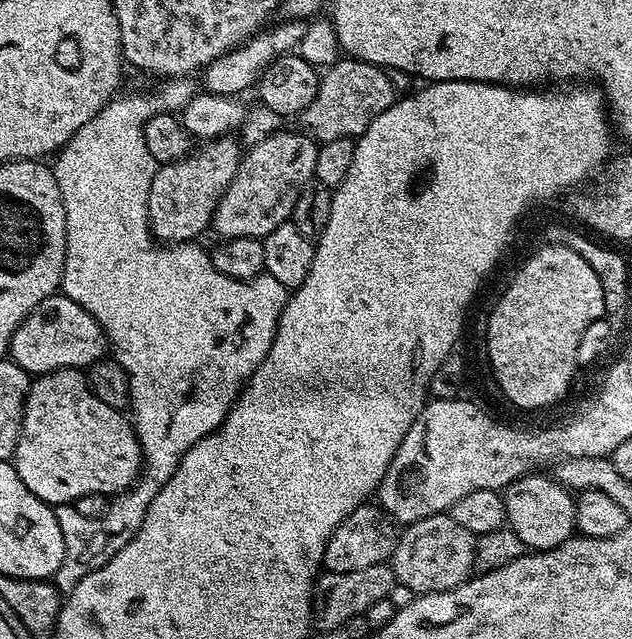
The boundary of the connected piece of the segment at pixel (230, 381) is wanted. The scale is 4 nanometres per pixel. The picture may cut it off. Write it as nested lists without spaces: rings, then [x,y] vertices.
[[[170,78],[161,83],[164,84],[161,88],[156,88],[153,92],[132,92],[129,96],[117,95],[102,111],[94,114],[94,118],[90,118],[90,122],[86,122],[86,126],[82,126],[82,130],[75,132],[70,138],[70,142],[66,142],[54,156],[54,161],[56,160],[56,164],[54,163],[56,181],[58,182],[58,190],[64,199],[64,209],[66,210],[66,258],[64,259],[64,276],[60,280],[60,288],[63,295],[68,296],[74,302],[78,302],[78,306],[82,306],[82,310],[86,310],[87,314],[92,315],[97,320],[98,326],[102,326],[107,343],[110,345],[111,355],[126,370],[130,382],[130,390],[128,391],[130,419],[140,443],[140,452],[144,455],[142,471],[136,477],[135,484],[127,488],[125,492],[119,493],[109,503],[108,509],[101,516],[83,516],[78,514],[75,506],[56,508],[58,526],[62,526],[62,542],[64,543],[62,566],[58,566],[54,577],[54,584],[60,590],[71,590],[75,584],[82,582],[82,578],[86,578],[86,574],[106,566],[106,562],[110,562],[110,558],[114,558],[114,554],[118,554],[118,550],[122,550],[122,546],[126,546],[126,542],[130,542],[130,538],[142,526],[142,522],[146,518],[146,510],[150,510],[150,502],[154,502],[158,490],[162,490],[162,486],[166,486],[166,482],[170,482],[170,478],[174,474],[174,470],[178,470],[178,462],[186,454],[186,450],[190,450],[190,446],[194,446],[194,442],[206,438],[215,428],[219,428],[221,422],[226,418],[226,414],[235,404],[236,398],[240,395],[244,385],[254,374],[254,370],[258,370],[261,362],[268,357],[280,315],[290,295],[289,289],[284,288],[282,282],[278,282],[278,278],[267,274],[258,275],[253,280],[239,280],[222,274],[213,266],[211,255],[199,248],[199,243],[185,242],[175,246],[158,246],[151,228],[148,227],[150,182],[154,178],[158,165],[154,158],[150,158],[150,150],[144,141],[144,127],[154,114],[184,108],[186,102],[190,102],[190,98],[194,98],[197,94],[198,84],[196,85],[194,81],[195,79],[192,78]]]

